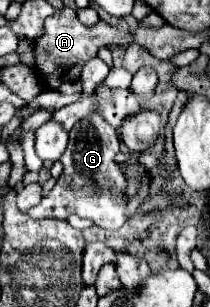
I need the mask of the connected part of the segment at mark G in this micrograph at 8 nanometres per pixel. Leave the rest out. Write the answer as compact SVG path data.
M91 112L83 120L79 120L69 132L69 144L59 162L65 166L65 172L59 176L49 194L31 210L27 216L31 218L55 218L69 220L69 216L77 214L81 218L89 218L95 226L105 230L119 230L125 222L125 176L113 160L119 152L119 134L117 130L99 116L99 112Z

